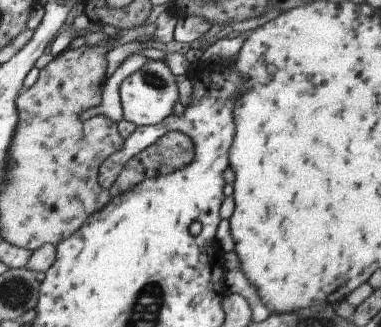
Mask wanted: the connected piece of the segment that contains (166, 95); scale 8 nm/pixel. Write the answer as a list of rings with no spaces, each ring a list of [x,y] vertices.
[[[151,60],[144,63],[140,69],[132,71],[132,75],[122,79],[117,88],[122,119],[126,123],[133,123],[136,127],[160,123],[162,119],[166,119],[168,115],[173,114],[174,105],[178,101],[176,77],[170,73],[170,70],[162,62]]]

